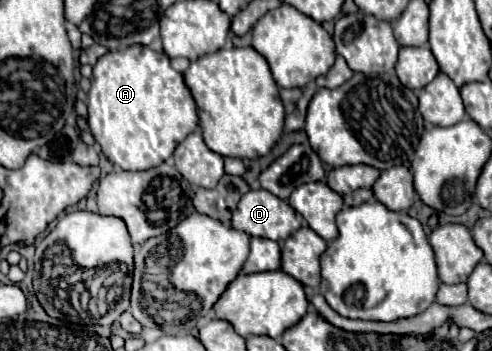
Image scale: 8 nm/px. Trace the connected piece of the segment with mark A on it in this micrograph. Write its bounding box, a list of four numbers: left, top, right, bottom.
[88,45,198,171]

